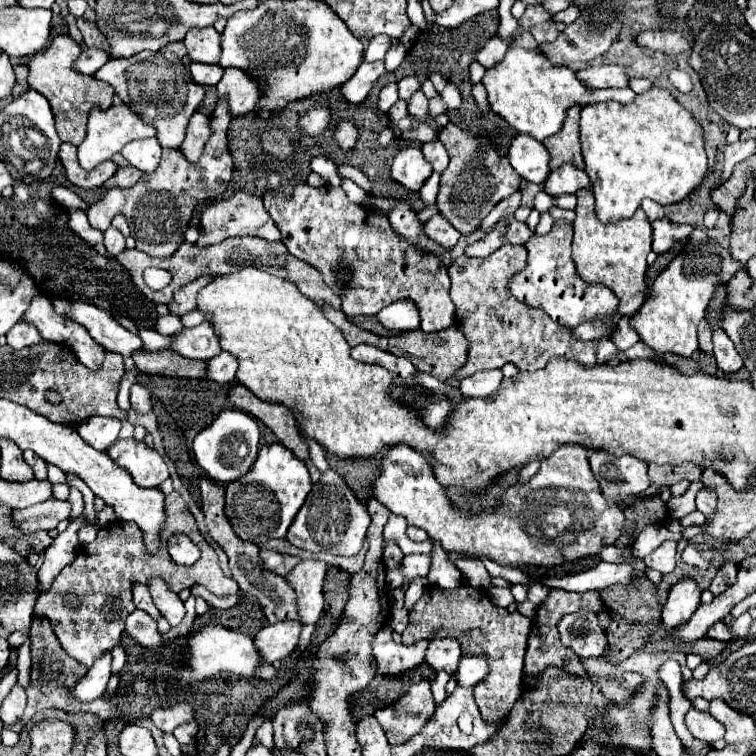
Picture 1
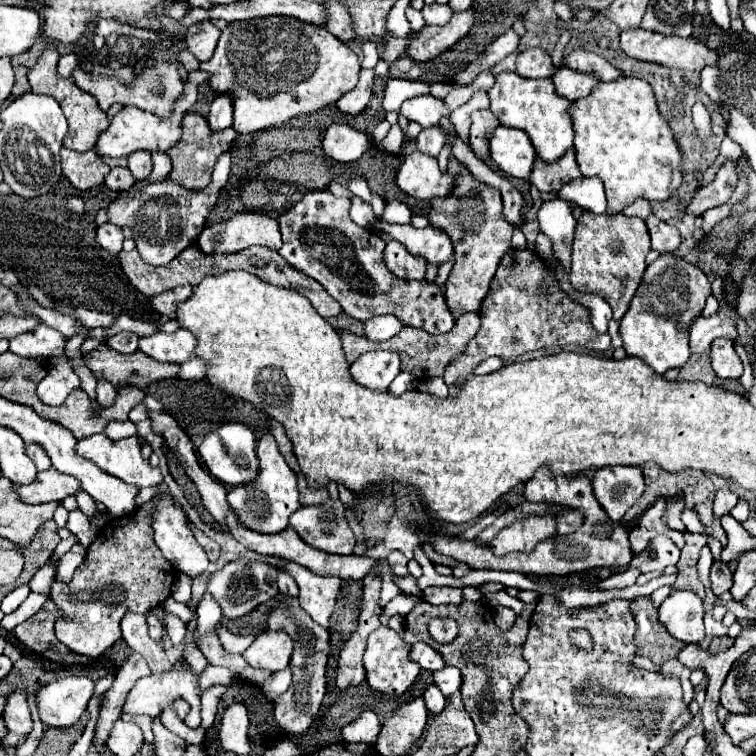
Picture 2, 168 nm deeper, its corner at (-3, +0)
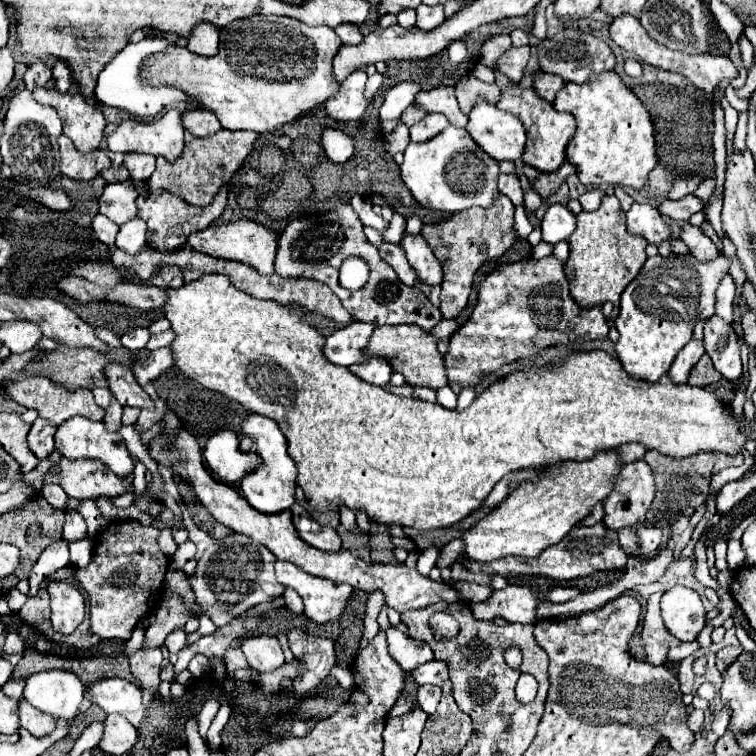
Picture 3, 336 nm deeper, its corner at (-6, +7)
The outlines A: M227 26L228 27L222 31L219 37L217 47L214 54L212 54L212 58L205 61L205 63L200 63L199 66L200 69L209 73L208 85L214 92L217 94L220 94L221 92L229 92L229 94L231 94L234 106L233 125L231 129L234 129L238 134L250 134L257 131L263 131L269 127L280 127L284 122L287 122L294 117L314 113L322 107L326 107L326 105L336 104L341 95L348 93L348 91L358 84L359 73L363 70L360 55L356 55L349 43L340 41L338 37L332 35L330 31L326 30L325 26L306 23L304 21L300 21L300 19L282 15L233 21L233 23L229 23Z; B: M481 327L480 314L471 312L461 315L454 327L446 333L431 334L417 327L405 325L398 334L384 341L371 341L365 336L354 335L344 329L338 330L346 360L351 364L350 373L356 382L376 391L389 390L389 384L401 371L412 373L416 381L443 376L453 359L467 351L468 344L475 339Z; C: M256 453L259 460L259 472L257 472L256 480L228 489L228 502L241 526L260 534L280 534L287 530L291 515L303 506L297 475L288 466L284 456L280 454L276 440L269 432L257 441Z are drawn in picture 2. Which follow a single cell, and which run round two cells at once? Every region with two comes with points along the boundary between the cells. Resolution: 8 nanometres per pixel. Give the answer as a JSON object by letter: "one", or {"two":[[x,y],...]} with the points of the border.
{"A":"one","B":{"two":[[351,364],[363,352],[388,350],[396,352],[401,356],[401,369]]},"C":"one"}

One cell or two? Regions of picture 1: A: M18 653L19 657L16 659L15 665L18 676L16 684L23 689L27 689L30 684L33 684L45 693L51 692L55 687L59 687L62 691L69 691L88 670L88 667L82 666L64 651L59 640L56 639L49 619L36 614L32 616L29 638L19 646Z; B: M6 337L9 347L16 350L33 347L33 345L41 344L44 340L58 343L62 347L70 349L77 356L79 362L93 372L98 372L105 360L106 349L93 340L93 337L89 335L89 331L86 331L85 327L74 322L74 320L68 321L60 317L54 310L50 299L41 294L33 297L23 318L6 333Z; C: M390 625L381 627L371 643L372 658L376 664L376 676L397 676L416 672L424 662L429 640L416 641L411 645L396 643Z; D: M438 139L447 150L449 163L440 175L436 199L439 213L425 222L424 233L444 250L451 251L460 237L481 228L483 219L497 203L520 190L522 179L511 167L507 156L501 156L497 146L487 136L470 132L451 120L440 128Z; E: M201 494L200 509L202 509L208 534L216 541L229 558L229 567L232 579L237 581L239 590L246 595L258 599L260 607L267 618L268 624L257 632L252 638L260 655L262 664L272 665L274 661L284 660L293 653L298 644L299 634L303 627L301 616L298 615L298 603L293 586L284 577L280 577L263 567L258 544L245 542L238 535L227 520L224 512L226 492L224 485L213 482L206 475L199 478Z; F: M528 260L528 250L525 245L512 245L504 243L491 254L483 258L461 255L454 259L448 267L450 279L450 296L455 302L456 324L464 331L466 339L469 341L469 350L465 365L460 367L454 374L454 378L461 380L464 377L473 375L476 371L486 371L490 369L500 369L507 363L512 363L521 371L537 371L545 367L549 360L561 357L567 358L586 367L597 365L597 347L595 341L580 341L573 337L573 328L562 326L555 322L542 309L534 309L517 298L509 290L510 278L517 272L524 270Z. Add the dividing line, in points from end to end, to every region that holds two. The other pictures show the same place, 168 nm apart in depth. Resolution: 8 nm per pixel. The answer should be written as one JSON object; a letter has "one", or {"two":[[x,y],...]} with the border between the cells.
{"A":{"two":[[29,637],[31,657],[30,683]]},"B":{"two":[[20,321],[32,324],[44,339]]},"C":"one","D":{"two":[[439,213],[451,224],[462,235]]},"E":{"two":[[301,623],[285,619],[268,624]]},"F":"one"}

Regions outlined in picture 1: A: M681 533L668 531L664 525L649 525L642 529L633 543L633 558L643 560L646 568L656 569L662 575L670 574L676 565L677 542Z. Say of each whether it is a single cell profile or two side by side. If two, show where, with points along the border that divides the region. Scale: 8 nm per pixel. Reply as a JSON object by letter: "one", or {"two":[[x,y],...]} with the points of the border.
{"A":{"two":[[676,542],[674,540],[665,540],[641,559]]}}

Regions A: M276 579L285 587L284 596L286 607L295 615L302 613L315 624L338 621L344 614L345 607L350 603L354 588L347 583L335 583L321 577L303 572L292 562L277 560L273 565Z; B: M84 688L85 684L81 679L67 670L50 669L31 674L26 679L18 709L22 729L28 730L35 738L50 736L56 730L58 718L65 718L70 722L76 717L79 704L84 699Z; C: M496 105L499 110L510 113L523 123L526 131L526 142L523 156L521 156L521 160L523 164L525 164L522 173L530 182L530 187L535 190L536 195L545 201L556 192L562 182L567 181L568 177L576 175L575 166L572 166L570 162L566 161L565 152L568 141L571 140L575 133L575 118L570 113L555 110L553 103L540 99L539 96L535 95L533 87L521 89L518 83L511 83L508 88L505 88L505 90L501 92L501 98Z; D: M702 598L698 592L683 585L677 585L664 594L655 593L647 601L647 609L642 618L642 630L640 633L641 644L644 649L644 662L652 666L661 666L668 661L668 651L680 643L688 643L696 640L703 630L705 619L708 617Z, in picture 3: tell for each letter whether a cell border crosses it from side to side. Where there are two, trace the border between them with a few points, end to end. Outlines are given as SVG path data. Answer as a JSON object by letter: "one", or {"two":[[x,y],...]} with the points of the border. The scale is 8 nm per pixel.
{"A":{"two":[[285,587],[290,587],[302,600],[304,612]]},"B":{"two":[[22,699],[40,710],[57,718]]},"C":{"two":[[566,161],[553,171],[547,172],[540,171],[527,164],[525,165]]},"D":{"two":[[662,594],[659,601],[659,611],[663,626],[680,642]]}}

